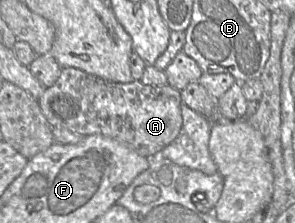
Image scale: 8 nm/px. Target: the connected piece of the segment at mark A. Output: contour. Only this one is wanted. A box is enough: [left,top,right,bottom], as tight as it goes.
[37,68,183,156]

